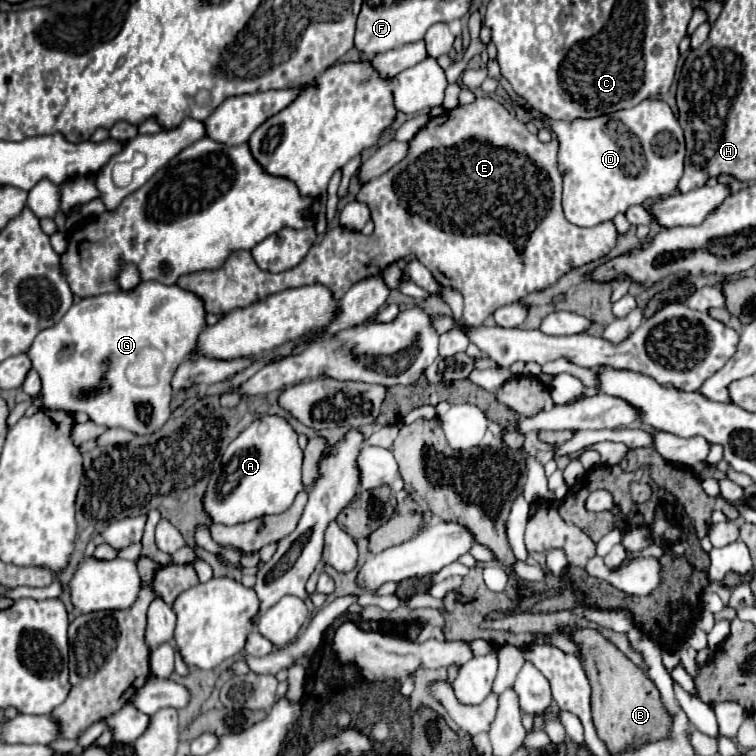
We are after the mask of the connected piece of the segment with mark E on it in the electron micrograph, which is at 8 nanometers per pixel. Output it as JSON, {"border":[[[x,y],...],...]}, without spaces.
{"border":[[[488,96],[476,98],[472,104],[446,110],[432,118],[408,142],[406,158],[402,158],[382,176],[362,184],[356,198],[370,208],[370,216],[374,220],[374,232],[370,236],[336,226],[326,232],[320,244],[310,248],[298,266],[286,272],[272,274],[260,270],[250,250],[242,250],[234,252],[220,270],[186,274],[180,276],[176,284],[182,290],[196,294],[204,302],[204,310],[208,314],[226,314],[234,308],[244,308],[246,304],[262,300],[268,294],[310,284],[322,284],[330,288],[332,296],[338,300],[352,284],[368,276],[376,276],[376,272],[382,272],[400,258],[414,254],[442,286],[454,288],[462,294],[464,322],[470,326],[482,326],[482,322],[500,306],[516,302],[534,290],[542,290],[554,284],[566,272],[606,256],[616,244],[616,226],[612,222],[582,228],[570,224],[564,218],[560,206],[562,176],[558,172],[556,154],[556,138],[544,144],[538,140],[538,136],[528,132],[526,124],[512,116],[498,100]]]}

